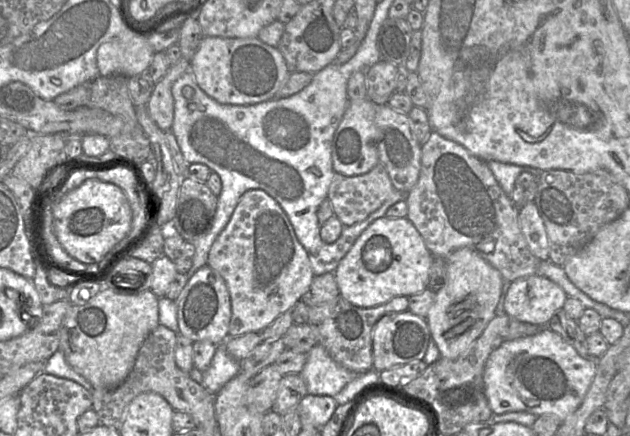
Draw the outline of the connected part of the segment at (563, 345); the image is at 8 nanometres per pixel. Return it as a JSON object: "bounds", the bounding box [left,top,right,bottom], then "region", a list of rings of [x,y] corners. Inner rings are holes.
{"bounds":[483,326,597,420],"region":[[[545,326],[535,335],[502,343],[489,355],[483,372],[485,395],[494,414],[526,411],[537,417],[555,414],[564,420],[583,402],[596,371],[597,359],[583,358],[571,343]]]}

